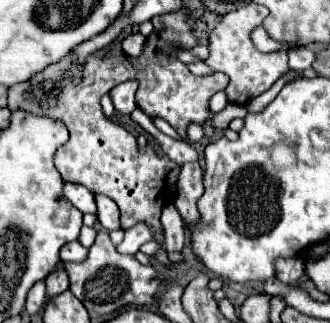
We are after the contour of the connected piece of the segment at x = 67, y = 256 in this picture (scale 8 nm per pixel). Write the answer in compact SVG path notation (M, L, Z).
M71 242L71 244L65 244L61 248L61 260L63 262L81 262L85 258L87 258L87 250L79 242Z

